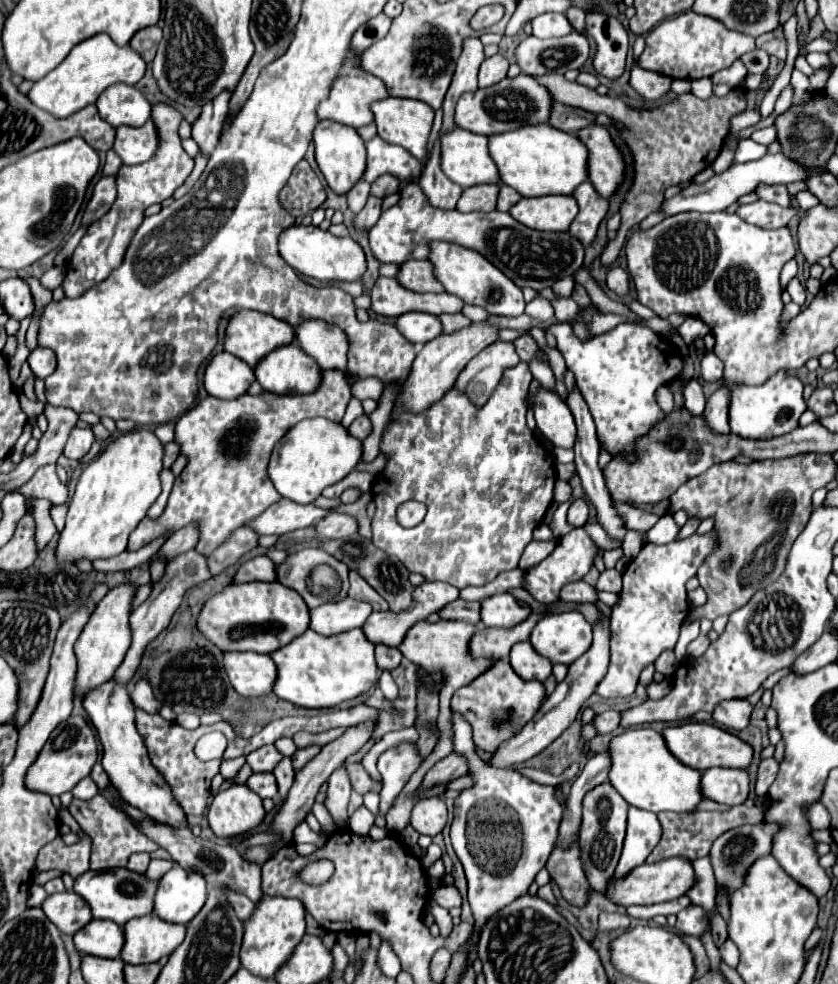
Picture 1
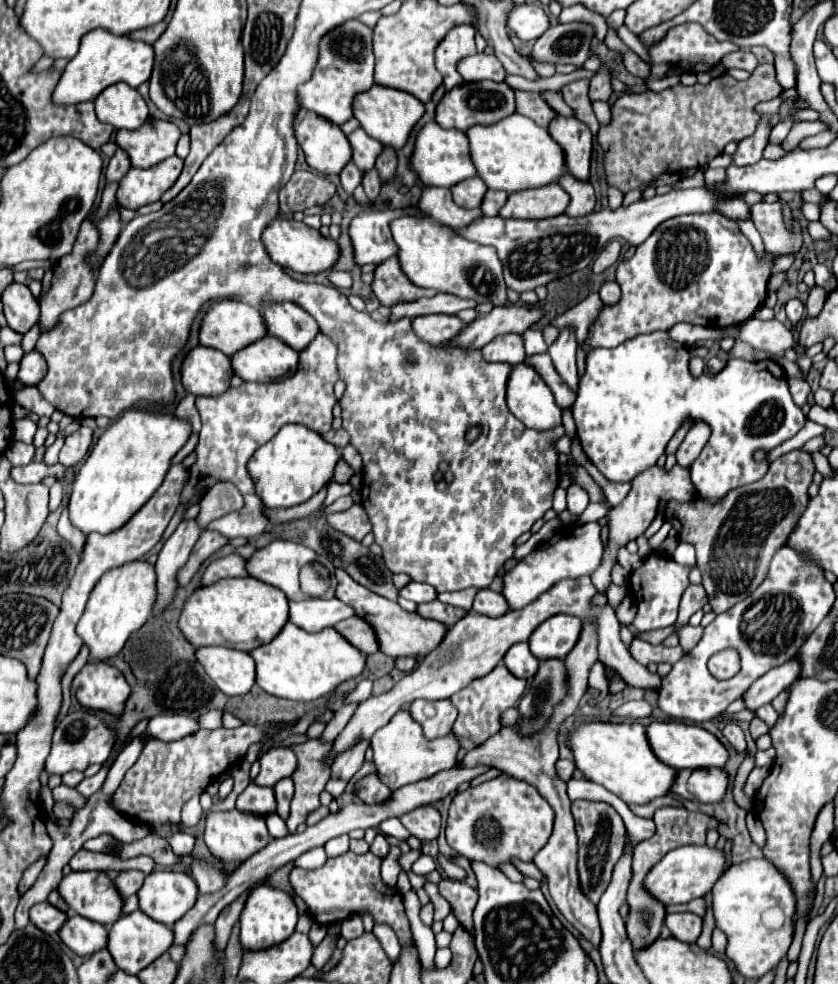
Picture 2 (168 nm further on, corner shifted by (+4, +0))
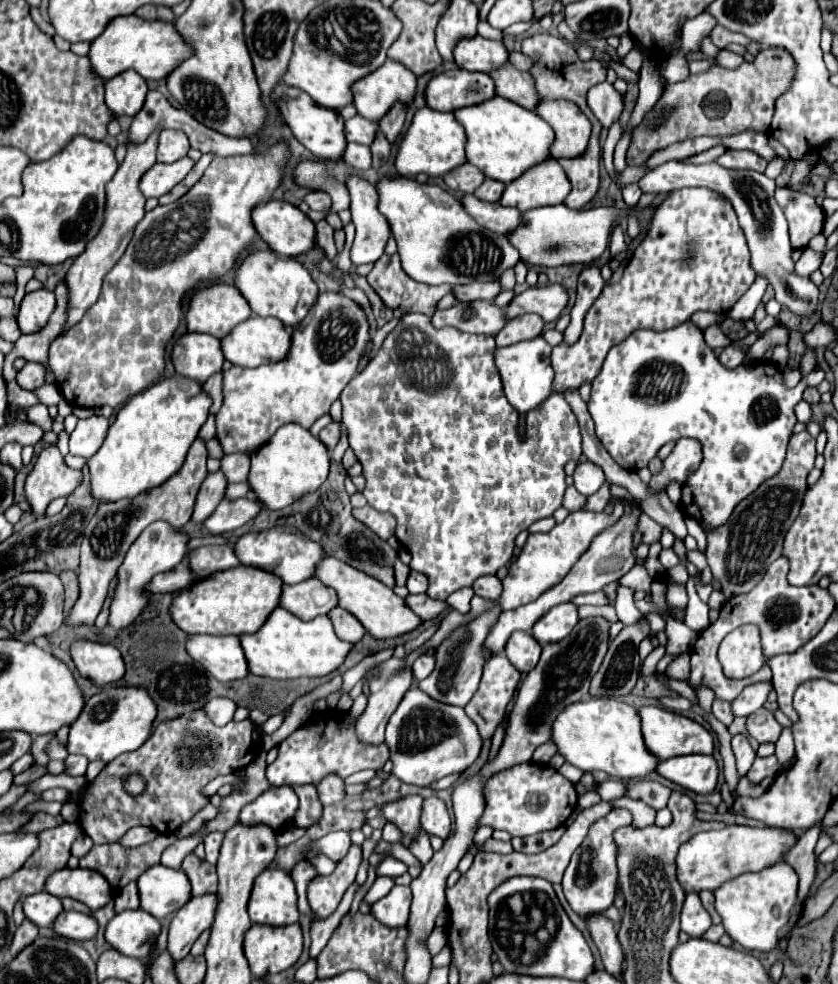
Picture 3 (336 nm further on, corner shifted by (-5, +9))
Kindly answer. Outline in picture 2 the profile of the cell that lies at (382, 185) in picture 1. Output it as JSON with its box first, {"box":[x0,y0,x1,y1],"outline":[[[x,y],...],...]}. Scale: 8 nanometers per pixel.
{"box":[375,146,397,182],"outline":[[[385,146],[383,154],[377,158],[377,164],[375,164],[377,172],[379,172],[379,178],[381,182],[389,182],[393,176],[395,176],[395,170],[397,170],[397,156],[395,156],[395,150]]]}

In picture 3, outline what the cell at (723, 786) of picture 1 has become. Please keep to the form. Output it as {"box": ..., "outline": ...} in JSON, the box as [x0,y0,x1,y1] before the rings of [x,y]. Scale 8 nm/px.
{"box":[656,755,718,793],"outline":[[[680,755],[660,761],[656,773],[694,793],[712,793],[718,781],[718,763],[712,755]]]}

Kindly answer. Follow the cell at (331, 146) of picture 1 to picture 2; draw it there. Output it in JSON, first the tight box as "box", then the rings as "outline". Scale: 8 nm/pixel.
{"box":[295,110,351,174],"outline":[[[299,110],[295,136],[305,152],[307,164],[321,174],[341,174],[351,160],[351,144],[343,130],[315,112]]]}

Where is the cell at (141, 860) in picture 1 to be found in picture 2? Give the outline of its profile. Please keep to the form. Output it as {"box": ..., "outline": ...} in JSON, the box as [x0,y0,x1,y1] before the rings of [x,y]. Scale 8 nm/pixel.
{"box":[115,870,145,898],"outline":[[[123,870],[119,872],[119,876],[115,878],[115,886],[117,890],[121,892],[123,898],[129,898],[131,894],[139,892],[139,888],[143,886],[143,880],[145,880],[145,872],[141,870]]]}

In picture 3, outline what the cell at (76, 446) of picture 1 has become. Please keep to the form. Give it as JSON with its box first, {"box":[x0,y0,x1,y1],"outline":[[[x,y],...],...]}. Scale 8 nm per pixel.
{"box":[70,415,110,459],"outline":[[[98,415],[78,421],[74,433],[70,435],[70,453],[86,457],[86,459],[92,457],[102,445],[108,433],[108,425],[110,425],[108,419],[98,417]]]}

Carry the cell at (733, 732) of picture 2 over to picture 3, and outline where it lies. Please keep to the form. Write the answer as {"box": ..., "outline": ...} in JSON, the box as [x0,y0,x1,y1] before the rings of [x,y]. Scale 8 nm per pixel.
{"box":[732,735,756,779],"outline":[[[736,735],[736,737],[732,739],[732,751],[734,751],[734,755],[736,755],[738,779],[742,779],[742,777],[748,773],[748,769],[752,767],[754,759],[756,759],[756,753],[754,753],[754,749],[750,747],[750,743],[748,743],[748,739],[746,739],[744,735]]]}

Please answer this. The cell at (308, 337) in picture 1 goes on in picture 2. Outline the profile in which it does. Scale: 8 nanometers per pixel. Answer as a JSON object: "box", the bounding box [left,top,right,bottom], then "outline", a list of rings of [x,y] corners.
{"box":[263,304,319,350],"outline":[[[293,304],[267,306],[263,310],[265,324],[269,326],[269,334],[287,342],[293,350],[305,350],[309,342],[319,334],[319,326],[311,314]]]}

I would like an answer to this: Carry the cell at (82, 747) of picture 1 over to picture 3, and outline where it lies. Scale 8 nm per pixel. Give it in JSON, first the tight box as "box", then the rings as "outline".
{"box":[68,687,156,763],"outline":[[[104,687],[104,691],[86,701],[82,715],[70,727],[68,753],[84,755],[88,761],[102,759],[110,763],[122,753],[140,749],[150,739],[156,713],[156,703],[144,687]]]}

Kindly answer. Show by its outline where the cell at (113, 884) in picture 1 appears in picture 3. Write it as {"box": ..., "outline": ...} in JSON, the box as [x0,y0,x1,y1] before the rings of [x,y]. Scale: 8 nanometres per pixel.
{"box":[44,869,110,911],"outline":[[[58,869],[54,871],[44,885],[46,893],[54,897],[70,897],[84,905],[88,905],[92,911],[104,907],[110,897],[110,885],[106,885],[106,879],[100,873],[94,873],[90,869]]]}

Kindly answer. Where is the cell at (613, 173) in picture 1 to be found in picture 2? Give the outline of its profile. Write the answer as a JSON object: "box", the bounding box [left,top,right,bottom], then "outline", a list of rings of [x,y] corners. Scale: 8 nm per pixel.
{"box":[549,116,591,182],"outline":[[[557,116],[557,122],[551,122],[549,126],[549,134],[553,136],[553,140],[557,140],[557,144],[563,148],[563,152],[567,154],[567,170],[577,178],[587,182],[589,180],[589,168],[591,168],[591,130],[587,128],[587,124],[583,124],[577,118],[565,118],[565,116]]]}

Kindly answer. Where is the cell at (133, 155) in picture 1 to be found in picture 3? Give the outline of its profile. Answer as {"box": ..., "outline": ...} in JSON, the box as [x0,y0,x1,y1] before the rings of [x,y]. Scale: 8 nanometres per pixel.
{"box":[158,129,190,163],"outline":[[[164,129],[160,133],[160,143],[158,143],[158,161],[174,163],[174,161],[186,157],[188,149],[190,149],[188,137],[182,131]]]}

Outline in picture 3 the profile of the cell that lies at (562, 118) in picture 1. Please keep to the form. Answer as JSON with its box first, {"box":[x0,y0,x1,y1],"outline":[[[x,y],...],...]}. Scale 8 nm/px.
{"box":[488,61,538,109],"outline":[[[506,61],[500,69],[492,69],[488,75],[494,81],[494,93],[526,109],[536,107],[538,93],[534,93],[534,81],[530,81],[526,71],[520,71],[510,61]]]}

